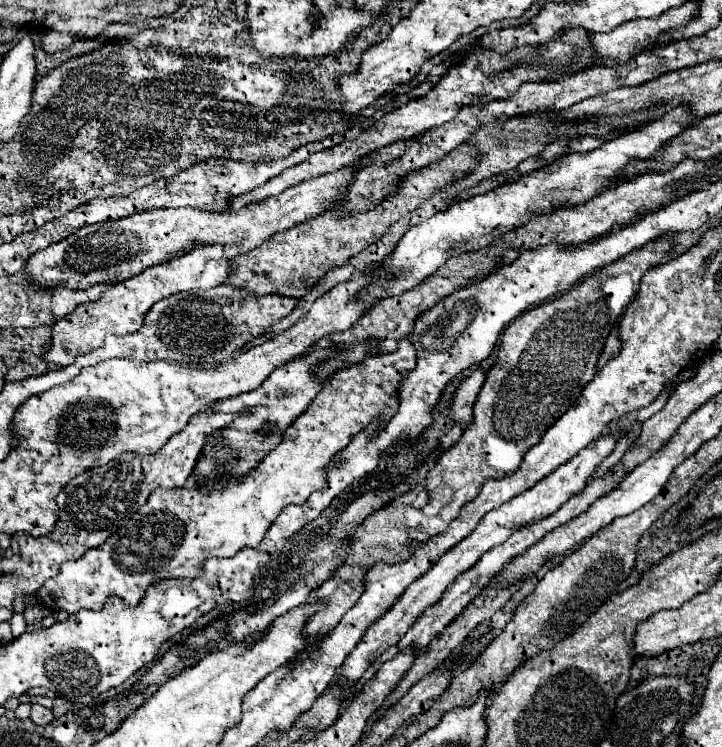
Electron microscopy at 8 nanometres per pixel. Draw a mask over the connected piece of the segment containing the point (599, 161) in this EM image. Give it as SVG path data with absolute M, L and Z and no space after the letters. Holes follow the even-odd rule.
M680 104L666 112L660 120L648 122L642 128L630 130L600 148L586 152L586 154L566 154L558 160L554 160L548 166L542 166L540 170L534 170L526 174L524 178L516 182L502 184L486 194L474 196L464 202L452 204L448 210L436 212L432 218L424 220L418 226L410 226L408 232L400 238L394 252L390 252L374 270L374 276L370 282L358 292L358 300L362 302L378 302L388 296L400 296L408 290L412 290L416 284L420 284L426 276L434 274L448 258L452 248L462 250L474 250L480 246L488 246L496 234L506 234L516 226L516 222L528 222L528 214L536 214L536 210L552 210L552 206L558 206L562 202L588 202L590 198L596 198L604 190L612 190L622 182L628 182L630 178L622 178L622 172L628 164L636 160L650 160L656 154L664 152L666 144L682 134L686 128L696 124L696 116L688 104ZM380 272L390 272L388 278L384 278Z

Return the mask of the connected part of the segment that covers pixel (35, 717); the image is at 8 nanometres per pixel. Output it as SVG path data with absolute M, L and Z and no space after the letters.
M34 704L34 706L32 706L32 712L30 712L30 720L32 720L34 724L38 724L38 726L48 726L48 724L54 720L54 716L52 716L52 710Z

